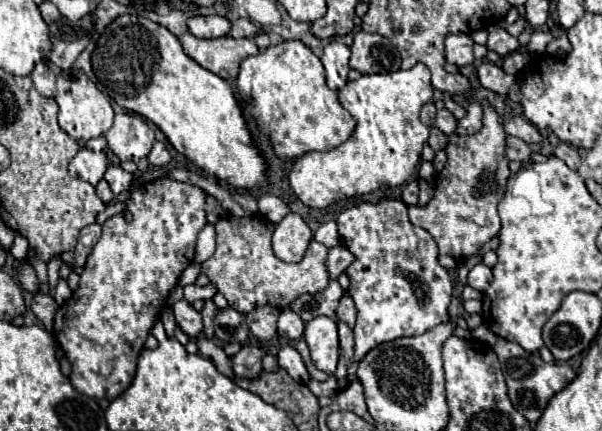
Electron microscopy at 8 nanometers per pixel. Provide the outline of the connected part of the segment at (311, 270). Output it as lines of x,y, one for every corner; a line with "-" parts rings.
222,217
214,223
216,229
216,253
202,263
202,273
210,279
218,293
222,293
230,307
240,313
250,313
258,305
288,305
304,293
324,291
330,283
326,269
328,247
310,241
308,251
300,263
284,263
272,251
270,239
274,223
266,217

